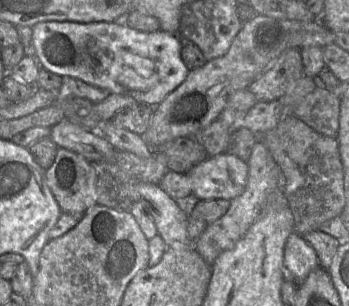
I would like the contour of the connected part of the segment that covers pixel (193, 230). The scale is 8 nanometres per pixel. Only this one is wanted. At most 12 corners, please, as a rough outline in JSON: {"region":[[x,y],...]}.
{"region":[[200,200],[188,216],[196,241],[229,209],[230,200]]}

